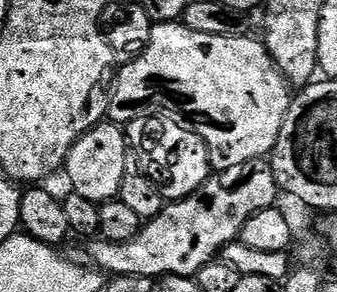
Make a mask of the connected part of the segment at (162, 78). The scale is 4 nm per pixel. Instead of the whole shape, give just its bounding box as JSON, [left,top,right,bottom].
[108,21,291,172]

